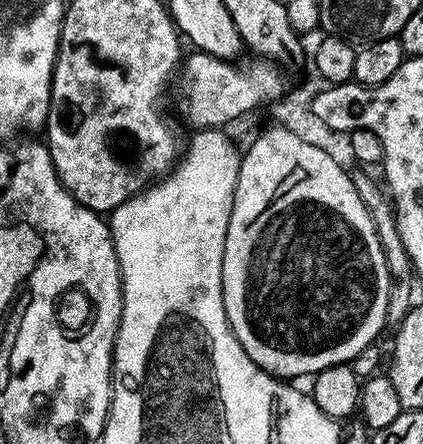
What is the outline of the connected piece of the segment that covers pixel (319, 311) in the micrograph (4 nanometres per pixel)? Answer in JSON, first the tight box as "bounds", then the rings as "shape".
{"bounds":[222,126,390,378],"shape":[[[271,126],[252,145],[248,148],[248,153],[243,153],[240,161],[240,173],[238,174],[238,182],[234,190],[234,202],[232,203],[232,213],[230,214],[230,222],[226,230],[226,246],[224,247],[224,257],[222,258],[222,294],[224,295],[224,309],[226,310],[226,318],[230,322],[232,332],[238,338],[238,342],[242,346],[242,350],[246,350],[246,354],[255,362],[258,367],[264,372],[269,372],[271,376],[277,378],[292,378],[288,376],[305,376],[311,378],[317,372],[326,370],[335,364],[346,364],[355,358],[359,351],[366,349],[371,344],[377,343],[379,334],[383,328],[386,328],[386,321],[388,319],[388,289],[390,281],[388,278],[388,271],[386,270],[386,258],[382,254],[382,246],[378,242],[378,234],[374,222],[370,218],[370,214],[366,210],[366,206],[362,202],[362,198],[358,198],[358,190],[354,190],[354,182],[350,175],[349,169],[338,166],[338,162],[330,158],[325,151],[318,149],[316,146],[310,146],[309,143],[304,142],[297,135],[292,134],[290,130],[286,130],[279,126]]]}

